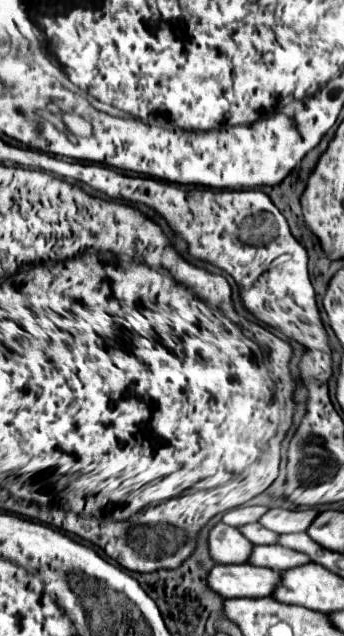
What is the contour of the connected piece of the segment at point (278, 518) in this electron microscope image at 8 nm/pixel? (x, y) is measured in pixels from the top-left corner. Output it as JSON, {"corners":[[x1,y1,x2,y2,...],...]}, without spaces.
{"corners":[[271,508,267,510,261,518,259,524,277,532,277,534,287,534,287,532,305,532,307,524,317,516,315,510,287,510,287,508]]}

